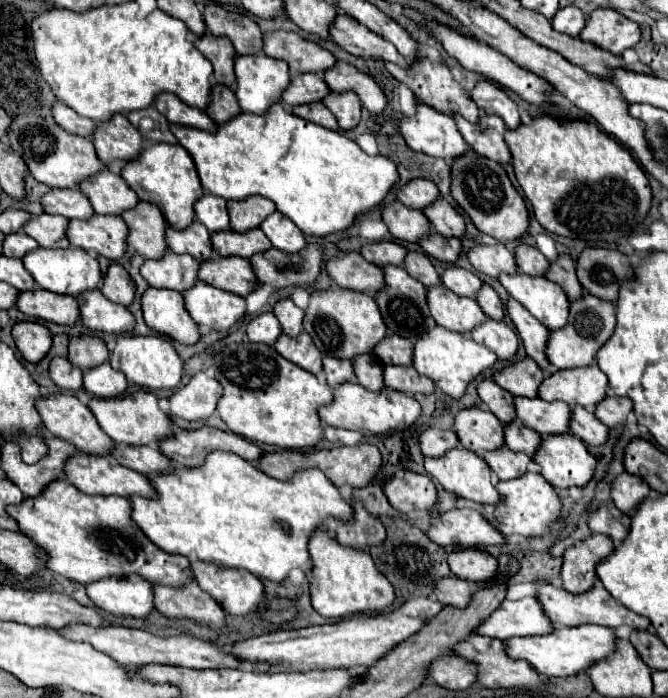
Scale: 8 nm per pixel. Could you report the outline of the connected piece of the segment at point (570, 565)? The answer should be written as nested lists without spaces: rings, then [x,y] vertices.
[[[592,534],[580,546],[568,548],[562,564],[564,588],[572,594],[584,594],[594,588],[598,580],[596,566],[610,554],[614,554],[614,542],[604,534]]]

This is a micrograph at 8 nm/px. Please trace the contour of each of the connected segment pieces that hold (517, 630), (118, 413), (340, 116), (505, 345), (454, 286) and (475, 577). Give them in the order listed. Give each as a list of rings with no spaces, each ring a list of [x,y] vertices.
[[[536,596],[522,600],[504,600],[480,626],[478,634],[508,640],[514,636],[544,636],[550,634],[554,624],[546,616]]]
[[[136,392],[124,398],[112,398],[112,400],[90,400],[88,402],[90,410],[98,418],[100,428],[116,442],[116,444],[134,444],[134,446],[144,446],[144,444],[160,444],[162,438],[166,440],[170,434],[174,436],[174,426],[172,418],[164,414],[158,406],[158,398],[152,392]]]
[[[330,92],[322,102],[336,116],[336,120],[344,132],[358,126],[358,122],[360,122],[360,100],[354,92],[342,92],[342,94]]]
[[[488,320],[472,330],[472,340],[490,348],[500,360],[514,360],[520,340],[506,322]]]
[[[450,266],[450,268],[446,268],[442,272],[442,284],[448,290],[452,290],[454,294],[458,294],[458,296],[466,296],[466,298],[474,298],[476,300],[478,290],[482,288],[484,282],[476,274],[468,272],[464,268]]]
[[[476,548],[452,552],[448,556],[448,564],[452,574],[466,582],[492,582],[498,574],[498,560]]]

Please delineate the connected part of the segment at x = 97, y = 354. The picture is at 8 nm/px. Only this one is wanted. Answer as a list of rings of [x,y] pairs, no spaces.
[[[82,336],[76,342],[70,342],[68,360],[76,368],[82,368],[82,372],[100,366],[108,360],[108,348],[102,342],[102,338],[96,336]]]

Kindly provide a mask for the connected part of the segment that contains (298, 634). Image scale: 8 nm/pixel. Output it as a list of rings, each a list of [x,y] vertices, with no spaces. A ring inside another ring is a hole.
[[[410,598],[404,606],[396,608],[390,614],[378,616],[354,616],[326,626],[308,626],[300,630],[280,630],[272,634],[262,634],[258,638],[248,638],[236,642],[228,652],[238,656],[246,666],[266,664],[268,672],[308,672],[308,670],[326,670],[326,668],[354,668],[354,666],[372,666],[378,658],[386,656],[390,648],[396,648],[402,640],[408,640],[442,610],[442,604],[434,598]]]

